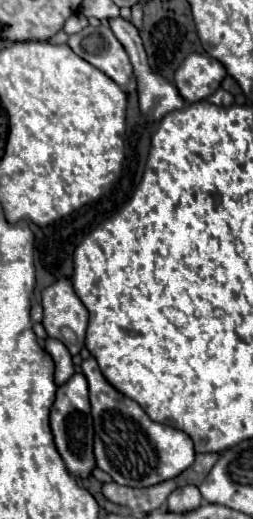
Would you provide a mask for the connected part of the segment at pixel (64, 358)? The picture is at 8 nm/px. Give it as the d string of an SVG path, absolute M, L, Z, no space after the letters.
M51 337L43 341L43 349L47 355L51 355L55 363L55 383L63 385L73 375L71 353L67 351L67 347L63 347L63 343L59 343L59 339L51 339Z

